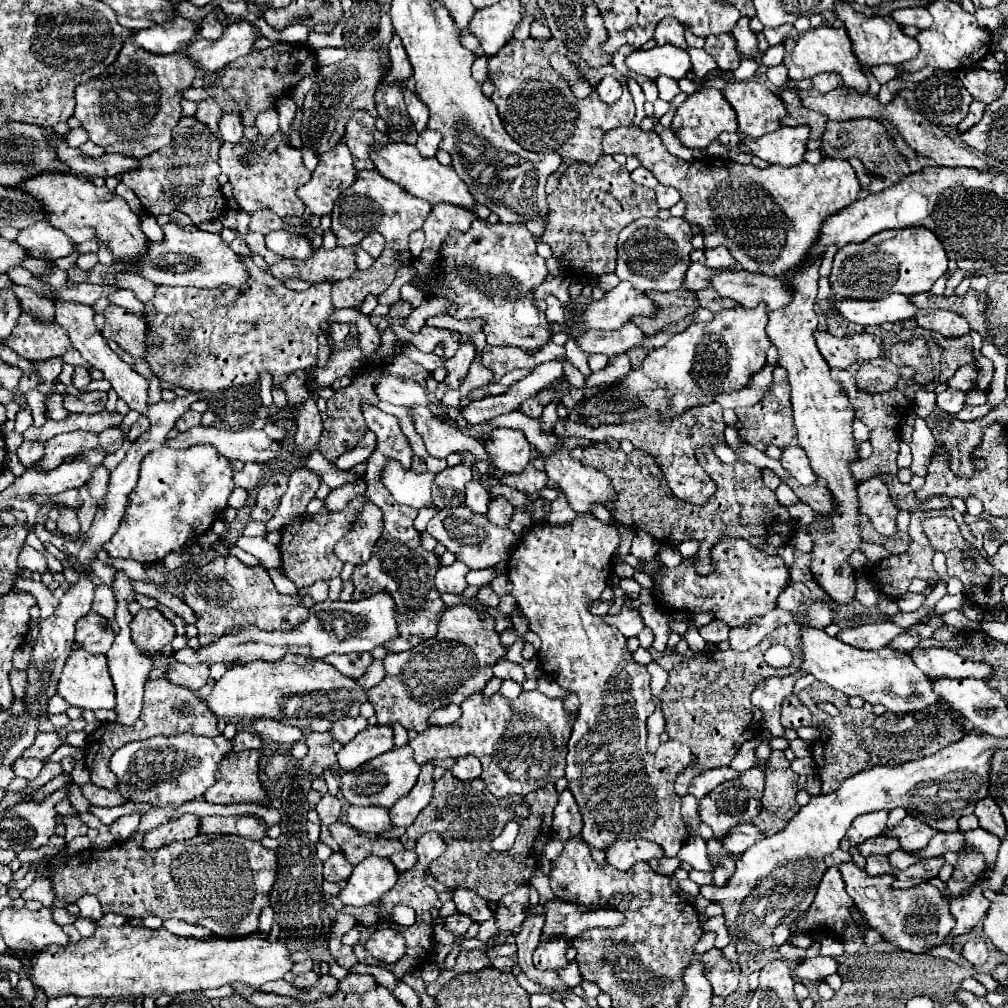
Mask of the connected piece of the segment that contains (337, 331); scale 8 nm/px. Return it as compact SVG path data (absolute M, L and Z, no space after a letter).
M333 323L331 325L331 339L333 341L341 343L341 341L347 339L347 335L349 335L349 325L347 323Z

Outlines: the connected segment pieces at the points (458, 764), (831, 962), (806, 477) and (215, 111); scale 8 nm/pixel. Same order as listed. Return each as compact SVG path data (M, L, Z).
M465 755L465 757L459 757L449 771L461 781L471 781L481 775L481 763L477 761L477 757Z
M815 957L815 959L805 959L801 961L795 971L793 971L793 979L797 983L813 983L813 981L823 981L825 977L833 975L837 971L837 963L833 957Z
M795 445L795 447L789 447L789 449L783 449L781 451L781 459L779 459L781 467L793 477L797 479L801 485L811 485L813 481L817 481L809 461L807 461L807 455L805 451Z
M213 99L201 101L201 103L199 103L199 109L197 109L197 113L195 113L195 117L201 119L205 125L209 125L211 131L219 137L219 141L223 141L221 135L219 135L219 131L217 131L217 121L219 121L219 117L221 117L221 107L219 107Z

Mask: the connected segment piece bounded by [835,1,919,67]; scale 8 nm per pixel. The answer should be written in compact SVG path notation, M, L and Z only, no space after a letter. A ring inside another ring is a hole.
M839 1L835 5L835 17L839 21L843 21L845 31L849 35L849 39L851 39L851 45L853 45L853 53L855 53L857 61L863 67L873 67L873 65L881 65L881 63L899 65L903 61L909 61L909 59L917 57L917 53L919 53L917 41L913 37L907 37L903 33L903 29L897 25L897 21L893 21L891 15L865 17L863 13L853 11L853 7L847 1Z

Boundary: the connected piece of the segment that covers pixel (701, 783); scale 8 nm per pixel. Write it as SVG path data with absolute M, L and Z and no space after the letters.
M719 767L719 769L711 769L711 771L705 771L701 775L697 775L691 785L689 785L689 793L695 795L697 799L705 797L711 789L715 789L719 783L723 781L729 781L733 777L737 777L739 773L733 771L731 767Z

